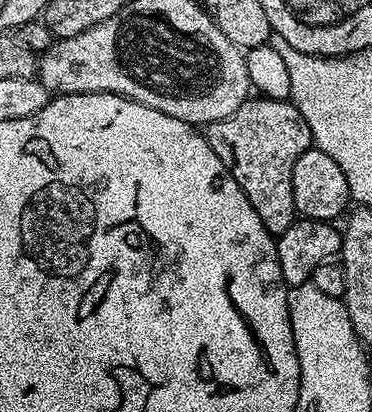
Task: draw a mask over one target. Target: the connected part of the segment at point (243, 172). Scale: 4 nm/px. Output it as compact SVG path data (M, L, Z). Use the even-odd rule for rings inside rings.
M264 95L249 98L242 106L238 106L238 110L234 110L232 116L207 125L206 135L214 154L222 158L226 170L230 170L234 182L238 182L242 194L250 198L250 206L254 206L258 218L262 218L262 226L266 226L268 233L278 238L283 232L290 230L290 226L298 219L294 189L291 186L291 171L294 170L294 164L302 157L303 152L313 147L310 126L306 126L306 118L302 118L302 114L291 99L275 100Z

